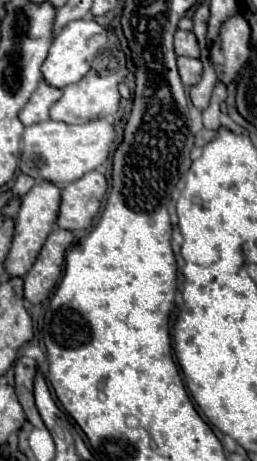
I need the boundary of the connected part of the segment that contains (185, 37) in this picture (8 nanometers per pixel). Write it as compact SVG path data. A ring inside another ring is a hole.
M178 30L176 36L174 36L174 46L176 46L178 56L190 56L190 58L200 56L200 46L198 46L198 40L192 32Z

